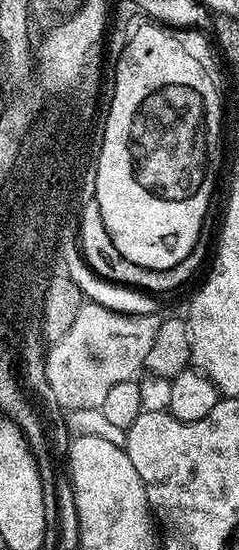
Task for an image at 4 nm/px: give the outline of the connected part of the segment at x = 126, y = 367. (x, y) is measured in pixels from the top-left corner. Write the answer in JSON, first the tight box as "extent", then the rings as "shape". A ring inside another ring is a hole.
{"extent":[45,302,161,412],"shape":[[[93,302],[82,304],[74,324],[46,352],[45,369],[52,400],[68,412],[100,408],[113,386],[132,380],[144,368],[161,320],[155,313],[127,315]]]}

